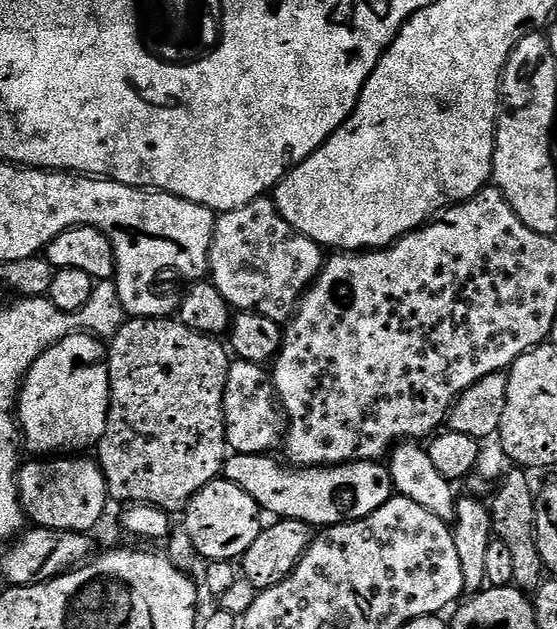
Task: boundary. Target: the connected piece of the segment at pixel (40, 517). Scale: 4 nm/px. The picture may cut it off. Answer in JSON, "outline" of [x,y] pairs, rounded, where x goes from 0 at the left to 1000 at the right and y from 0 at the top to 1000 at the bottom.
{"outline":[[[101,723],[92,730],[50,730],[38,738],[29,754],[29,779],[36,782],[36,804],[43,808],[45,824],[59,836],[75,841],[102,841],[104,844],[133,844],[135,847],[156,847],[167,846],[165,839],[178,831],[187,822],[187,808],[197,803],[197,792],[194,787],[194,776],[190,774],[190,762],[187,760],[187,750],[180,747],[178,731],[158,728],[158,723]]]}

